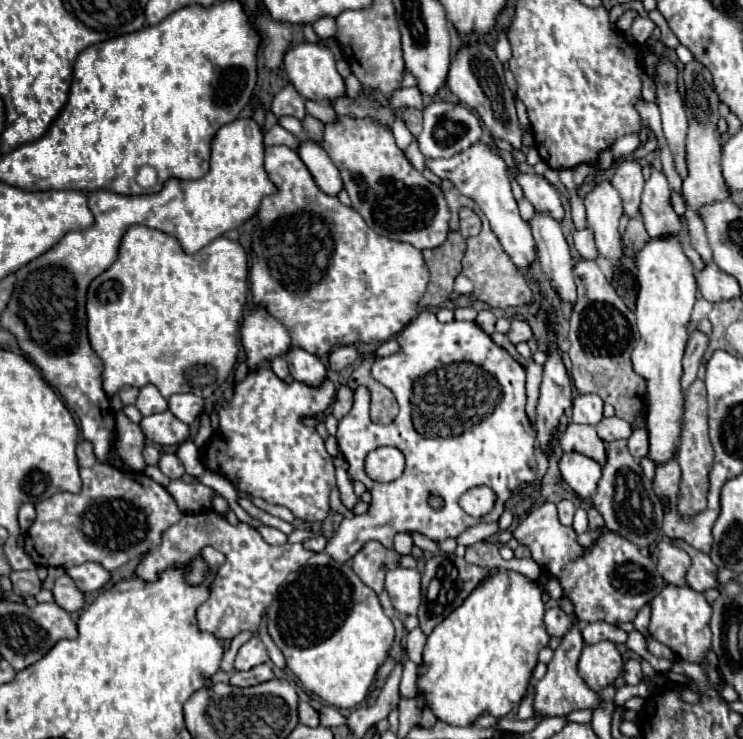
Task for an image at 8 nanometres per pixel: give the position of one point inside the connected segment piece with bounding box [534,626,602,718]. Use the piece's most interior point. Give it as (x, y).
(561, 691)

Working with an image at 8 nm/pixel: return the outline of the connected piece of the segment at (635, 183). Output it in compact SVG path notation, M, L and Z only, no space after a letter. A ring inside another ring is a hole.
M624 158L614 164L614 176L612 186L620 192L624 214L630 218L640 216L640 196L644 190L644 176L642 168L636 160Z

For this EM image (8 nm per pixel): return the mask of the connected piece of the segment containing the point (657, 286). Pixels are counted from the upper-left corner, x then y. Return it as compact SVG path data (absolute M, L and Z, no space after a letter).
M674 236L650 240L636 254L636 268L640 284L636 300L640 342L632 350L632 370L646 380L648 458L654 464L664 464L676 456L680 446L680 430L684 426L684 392L680 386L682 356L688 342L688 322L698 286L694 268Z

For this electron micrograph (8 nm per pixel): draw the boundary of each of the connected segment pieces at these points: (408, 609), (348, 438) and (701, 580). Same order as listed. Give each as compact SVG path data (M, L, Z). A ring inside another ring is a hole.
M396 568L386 574L386 590L400 614L416 614L420 606L420 572L412 568Z
M422 310L398 336L400 352L380 358L372 366L372 376L384 384L390 386L394 392L400 412L396 420L388 426L374 424L370 420L370 394L366 386L358 386L354 392L354 406L352 410L340 418L338 422L338 448L344 454L346 462L350 464L348 474L352 480L358 480L366 486L372 500L366 514L344 518L334 532L334 536L326 544L326 554L330 554L336 562L348 562L366 542L378 540L384 548L394 548L394 536L398 532L414 534L420 532L426 538L440 542L446 538L458 538L466 528L480 524L480 522L496 522L504 510L510 510L514 518L520 518L530 512L532 504L540 498L540 494L530 494L516 502L514 506L506 506L506 500L516 496L526 484L536 482L536 458L534 458L534 440L536 432L526 416L526 370L494 340L480 330L476 322L450 322L440 324L436 320L436 314L430 310ZM378 446L396 446L404 458L406 468L404 474L398 480L392 480L388 484L374 482L364 472L364 458L370 450ZM470 486L490 486L498 494L498 504L494 510L484 518L472 518L458 506L460 496ZM428 496L440 496L444 500L444 506L440 512L436 512L428 504Z
M675 540L674 544L685 550L692 558L692 566L686 574L686 580L688 580L690 588L694 588L698 592L706 592L710 588L720 588L720 584L718 584L718 566L710 560L708 554L692 548L682 540Z

